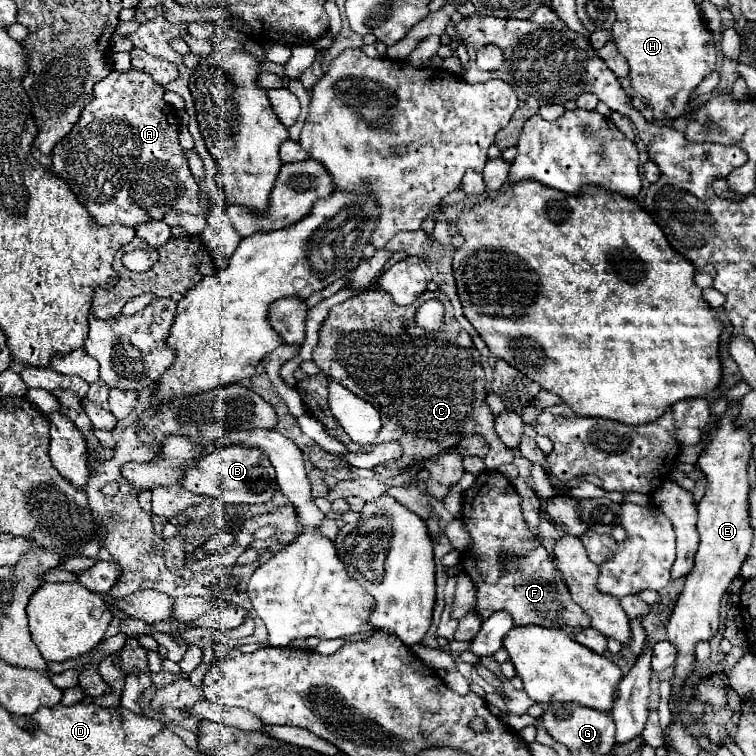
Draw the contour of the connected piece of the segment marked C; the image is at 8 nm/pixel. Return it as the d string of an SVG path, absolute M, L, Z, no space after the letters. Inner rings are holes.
M370 289L340 305L334 305L320 329L320 343L312 355L322 375L314 375L298 383L298 393L306 405L308 415L314 415L330 433L338 435L348 449L366 449L352 445L340 423L328 409L328 377L348 387L354 395L376 405L382 417L382 431L378 443L398 441L404 453L426 459L440 451L454 447L460 439L478 433L486 437L490 451L486 455L486 469L498 469L512 463L512 449L506 449L494 431L494 415L486 403L486 379L480 365L472 337L458 325L450 299L440 289L424 291L414 305L400 307L386 291ZM424 299L440 299L448 309L446 329L428 333L414 323L414 311Z

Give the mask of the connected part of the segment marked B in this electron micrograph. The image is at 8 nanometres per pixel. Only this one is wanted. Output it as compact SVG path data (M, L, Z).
M224 445L202 457L192 469L186 471L182 485L200 495L216 497L224 503L240 505L240 503L266 503L276 493L276 473L272 471L272 463L258 449L248 449L244 445Z

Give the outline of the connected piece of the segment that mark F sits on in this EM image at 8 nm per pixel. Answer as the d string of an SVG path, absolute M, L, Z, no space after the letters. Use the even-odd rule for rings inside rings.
M482 471L478 481L462 493L462 521L472 537L472 545L460 555L464 573L476 587L476 611L486 621L496 611L508 611L514 627L542 625L590 625L588 615L572 603L564 577L556 571L556 563L540 543L532 529L528 529L512 483L498 471Z

